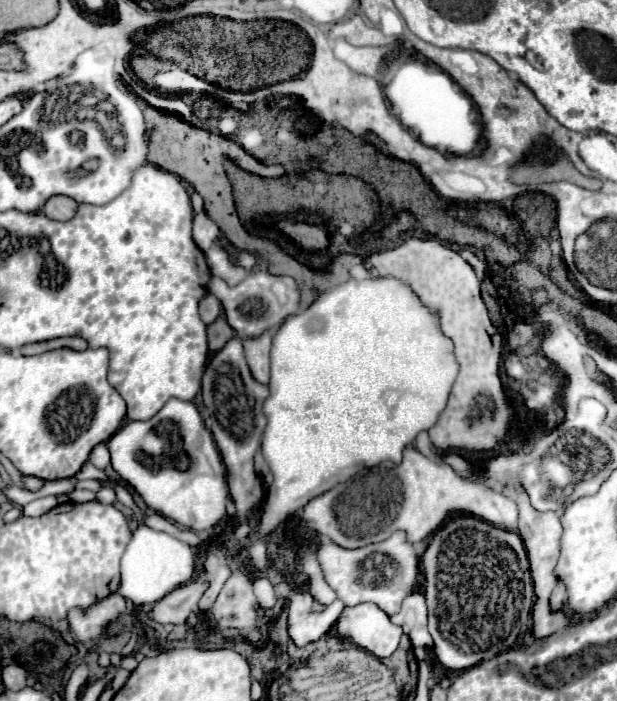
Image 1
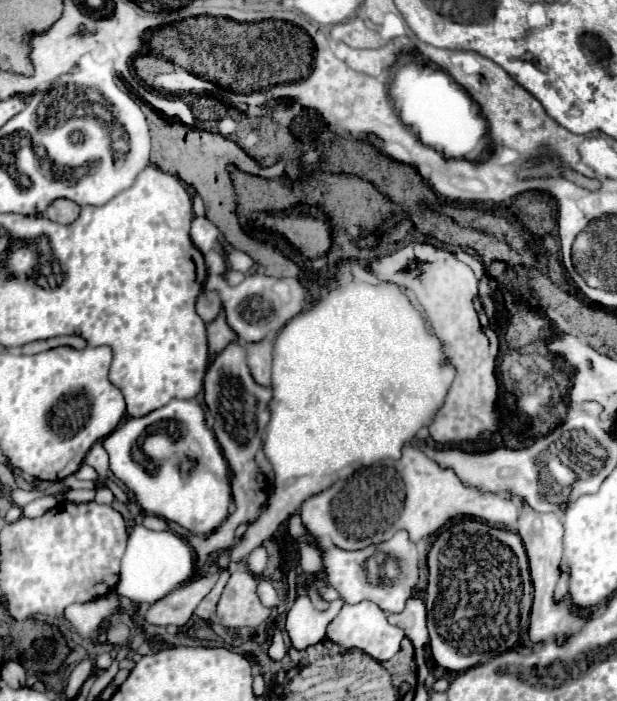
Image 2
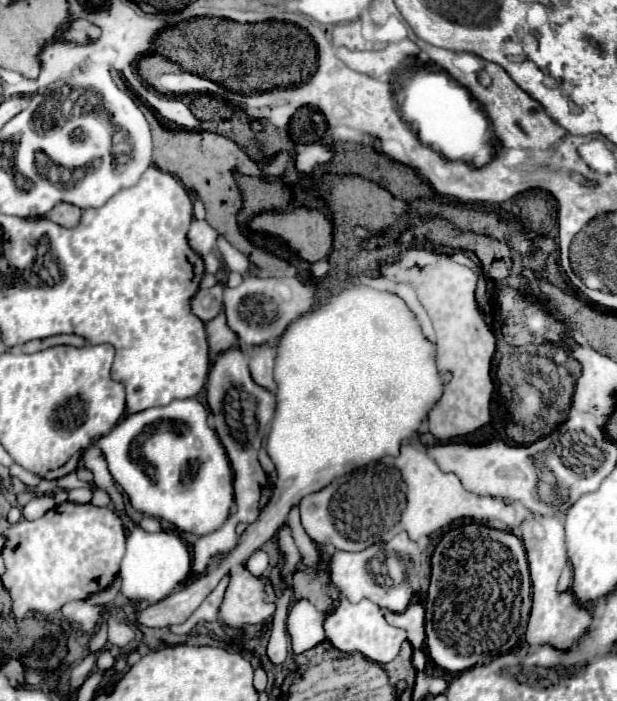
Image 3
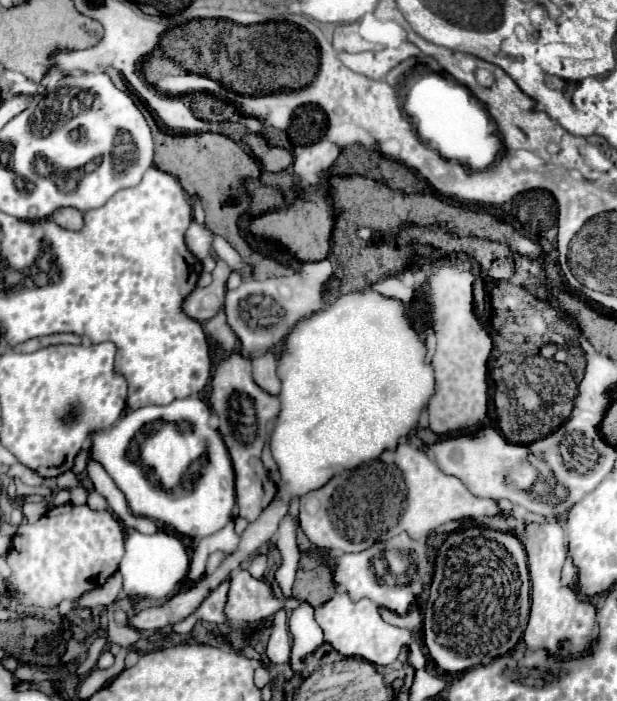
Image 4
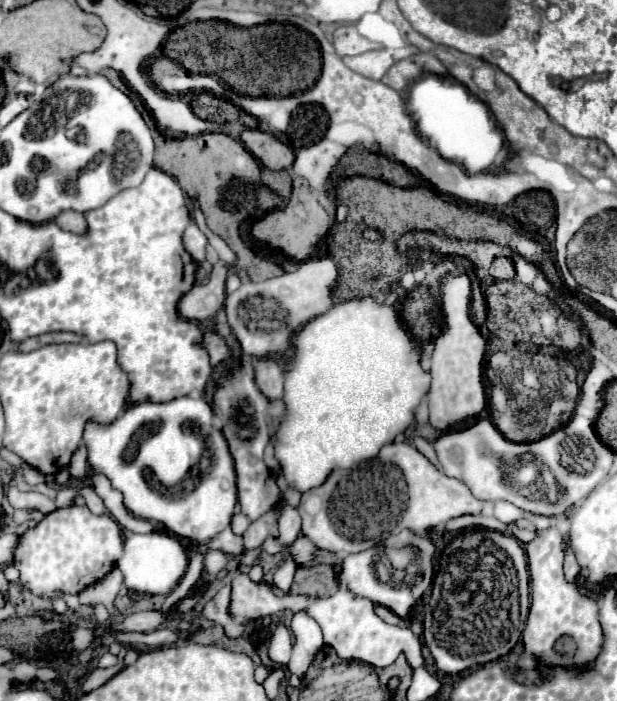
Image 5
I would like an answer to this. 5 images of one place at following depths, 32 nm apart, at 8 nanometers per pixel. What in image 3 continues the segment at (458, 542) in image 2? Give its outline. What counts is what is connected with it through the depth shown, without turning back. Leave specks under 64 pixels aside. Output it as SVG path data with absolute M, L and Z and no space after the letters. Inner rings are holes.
M478 522L454 524L438 540L430 566L430 588L426 592L426 644L432 660L440 668L448 672L464 672L476 664L490 662L498 654L510 652L520 642L530 616L532 584L526 550L516 534L494 530Z

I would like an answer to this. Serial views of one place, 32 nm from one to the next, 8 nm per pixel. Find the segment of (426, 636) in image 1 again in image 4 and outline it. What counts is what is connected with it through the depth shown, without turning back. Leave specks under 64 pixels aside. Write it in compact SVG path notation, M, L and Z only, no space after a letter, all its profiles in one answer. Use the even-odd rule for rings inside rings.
M410 608L406 614L396 614L390 610L382 610L382 618L398 628L410 630L412 638L420 642L420 628L422 628L422 610L420 608Z

